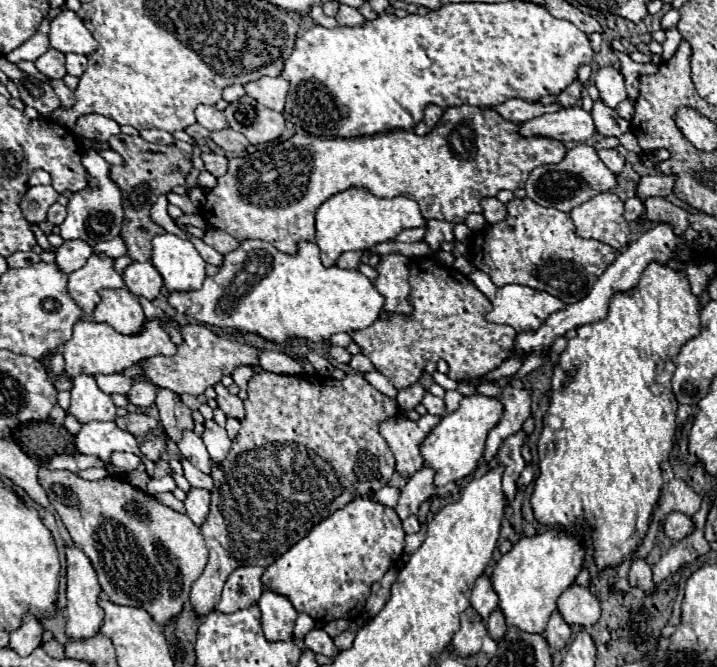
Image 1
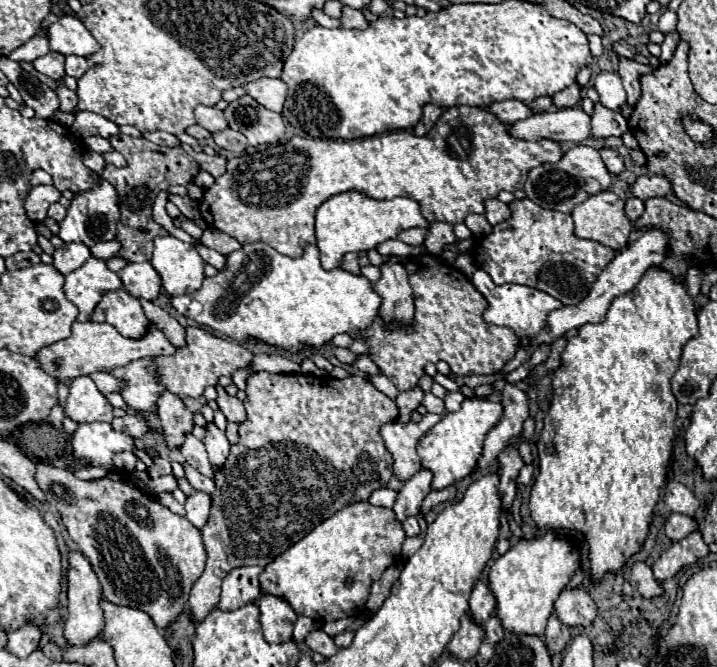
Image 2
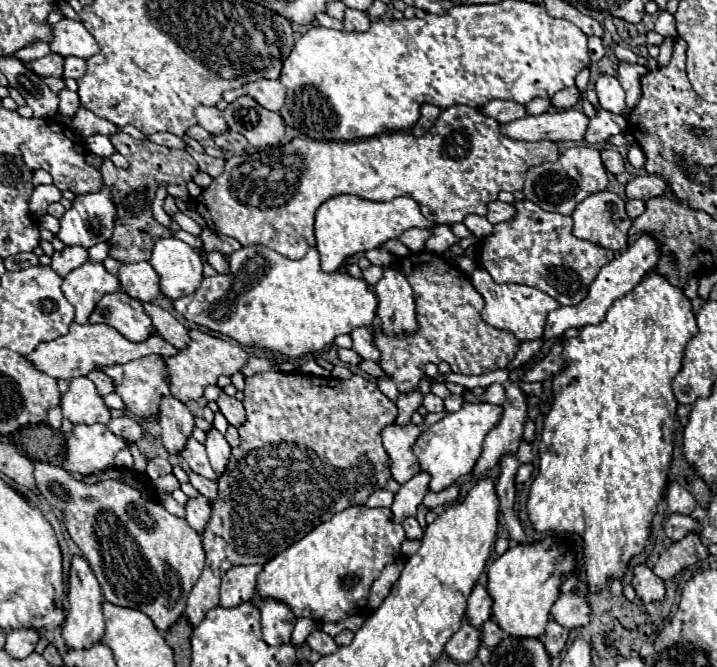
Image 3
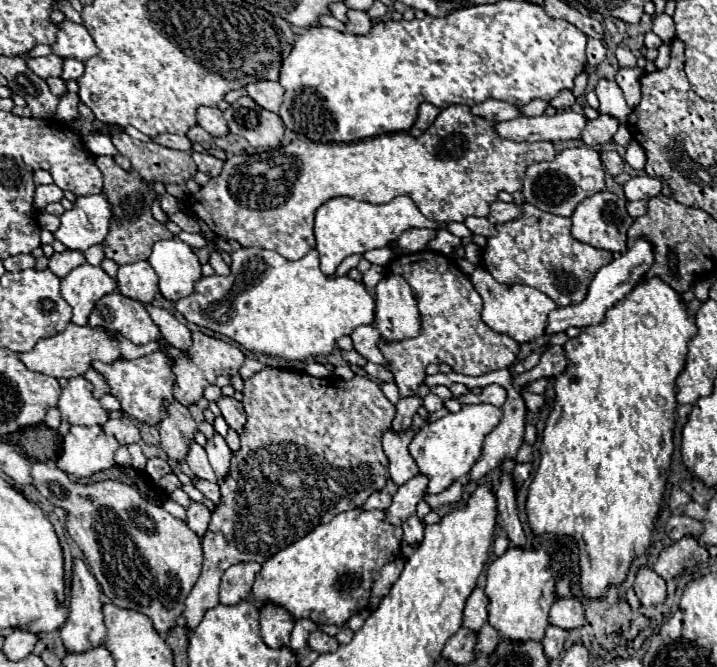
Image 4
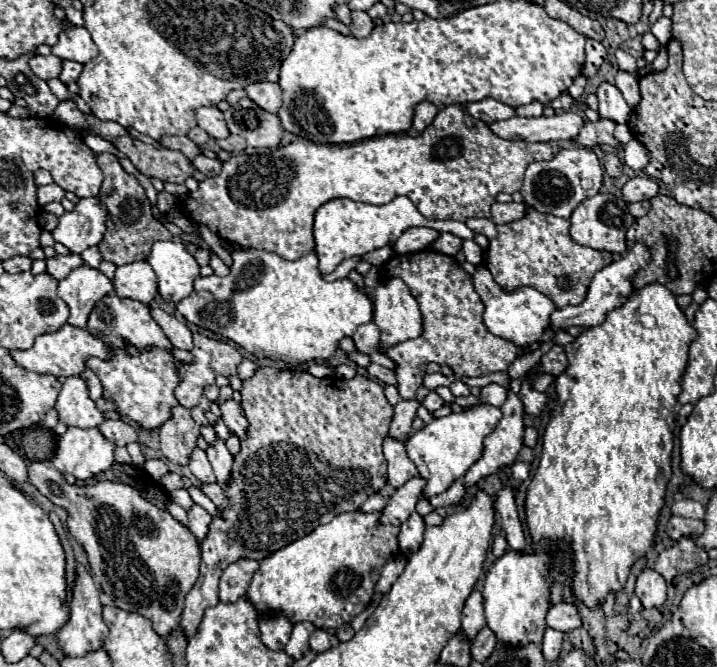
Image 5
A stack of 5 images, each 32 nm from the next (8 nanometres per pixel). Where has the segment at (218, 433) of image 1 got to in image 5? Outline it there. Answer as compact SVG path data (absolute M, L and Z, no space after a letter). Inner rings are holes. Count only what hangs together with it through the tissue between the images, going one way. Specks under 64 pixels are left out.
M218 438L214 444L210 444L210 448L206 450L206 454L208 454L208 460L210 460L212 468L214 468L216 482L218 482L220 486L228 484L228 482L230 482L230 472L232 472L232 462L234 462L234 458L232 458L232 454L228 452L226 444Z

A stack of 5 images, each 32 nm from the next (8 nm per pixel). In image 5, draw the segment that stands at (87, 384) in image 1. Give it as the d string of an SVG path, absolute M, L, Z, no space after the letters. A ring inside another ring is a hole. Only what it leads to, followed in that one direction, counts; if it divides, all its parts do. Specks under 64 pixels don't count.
M78 376L66 378L54 408L58 412L58 420L66 426L96 428L104 422L102 412L92 400L88 400L88 388L84 380L80 380Z

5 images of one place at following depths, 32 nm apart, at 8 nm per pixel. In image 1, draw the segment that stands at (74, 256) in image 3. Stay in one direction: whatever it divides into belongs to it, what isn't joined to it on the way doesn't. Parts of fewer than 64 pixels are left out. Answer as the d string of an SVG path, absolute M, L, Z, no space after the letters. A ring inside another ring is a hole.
M68 240L60 248L56 248L56 266L70 274L86 264L92 256L92 246L84 244L84 240Z

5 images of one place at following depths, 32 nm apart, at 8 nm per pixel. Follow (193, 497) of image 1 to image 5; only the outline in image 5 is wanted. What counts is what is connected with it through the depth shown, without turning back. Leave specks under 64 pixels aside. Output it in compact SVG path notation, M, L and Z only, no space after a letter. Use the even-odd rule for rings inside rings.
M198 504L192 506L192 510L188 510L188 530L194 534L194 538L198 542L202 542L206 538L210 522L212 522L212 516Z

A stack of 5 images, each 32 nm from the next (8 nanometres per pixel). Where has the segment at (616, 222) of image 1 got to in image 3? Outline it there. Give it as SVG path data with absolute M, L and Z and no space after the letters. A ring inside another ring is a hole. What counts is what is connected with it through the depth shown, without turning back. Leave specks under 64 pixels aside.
M602 190L592 196L588 196L584 202L580 202L572 214L574 228L572 234L580 240L588 240L592 244L598 244L602 248L608 248L612 252L624 252L628 248L628 230L632 226L632 218L624 210L624 200L618 198L614 192Z

